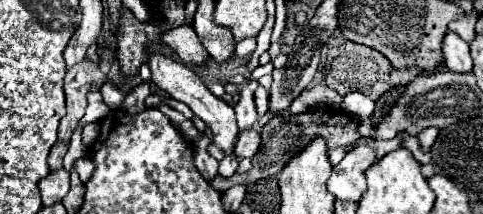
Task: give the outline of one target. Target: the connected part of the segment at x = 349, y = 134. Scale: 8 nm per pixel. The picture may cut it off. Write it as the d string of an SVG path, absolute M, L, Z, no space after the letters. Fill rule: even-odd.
M312 108L306 110L302 114L276 114L270 122L266 122L260 130L262 134L262 144L258 148L258 154L254 154L254 166L248 174L234 174L230 178L224 178L219 174L210 182L212 187L221 192L226 192L232 188L234 184L252 184L258 182L262 178L270 178L270 176L278 176L282 172L282 166L286 166L286 162L290 162L290 158L294 158L294 154L300 154L314 138L324 138L328 148L344 148L350 150L354 146L354 142L362 136L358 132L358 120L348 116L344 110L340 108Z

